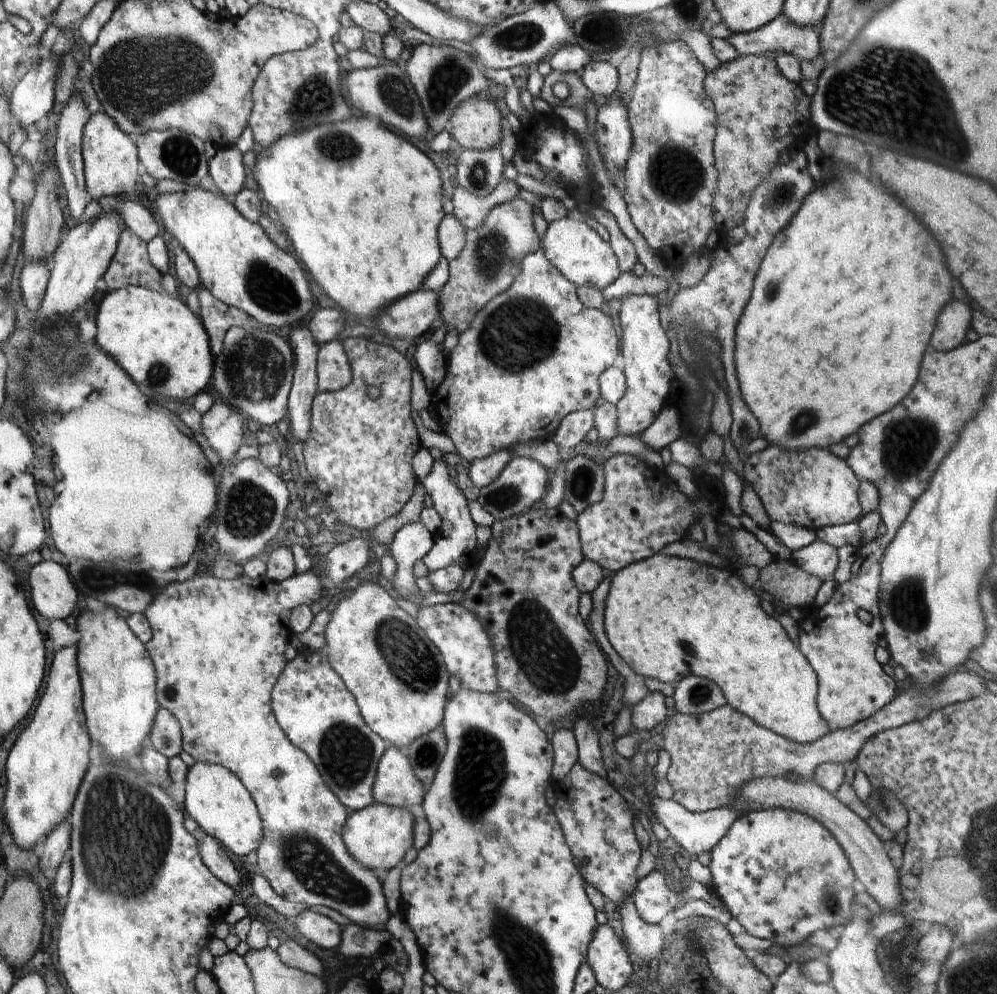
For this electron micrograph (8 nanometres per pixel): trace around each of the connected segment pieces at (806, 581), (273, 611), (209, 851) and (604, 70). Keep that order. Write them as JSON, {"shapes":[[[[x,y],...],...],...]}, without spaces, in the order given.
{"shapes":[[[[774,558],[770,565],[757,570],[762,588],[771,594],[775,601],[786,606],[802,608],[815,602],[823,580],[807,574],[793,561]]],[[[310,568],[307,572],[293,575],[291,578],[280,583],[271,582],[265,577],[252,579],[244,574],[234,578],[234,580],[222,580],[215,578],[210,573],[196,574],[191,580],[172,582],[161,591],[160,595],[156,596],[156,599],[143,613],[147,616],[153,632],[153,638],[145,646],[148,655],[155,664],[157,702],[161,708],[168,710],[177,719],[181,729],[182,749],[189,753],[196,763],[216,764],[230,770],[242,782],[242,785],[251,795],[257,810],[260,810],[259,816],[262,818],[264,839],[260,844],[259,850],[256,850],[256,856],[258,857],[256,869],[261,876],[264,876],[264,879],[270,884],[272,890],[286,901],[292,903],[301,902],[306,904],[306,906],[325,906],[326,908],[336,910],[344,918],[348,918],[351,924],[356,924],[361,928],[375,930],[378,929],[378,926],[383,926],[384,928],[384,924],[390,919],[390,912],[388,911],[387,901],[383,892],[383,883],[376,876],[375,870],[363,866],[356,858],[353,858],[352,854],[348,853],[347,847],[344,845],[343,830],[350,816],[350,812],[326,787],[324,780],[320,777],[319,771],[312,763],[312,760],[298,746],[294,746],[286,738],[286,734],[280,730],[278,722],[274,720],[274,714],[272,714],[272,708],[270,708],[271,691],[288,662],[284,657],[284,650],[286,642],[292,636],[292,631],[288,626],[290,624],[290,610],[297,605],[304,604],[310,606],[324,594],[319,582],[320,576],[318,576],[318,572],[317,569]]],[[[204,832],[197,833],[197,840],[201,860],[212,872],[212,875],[221,882],[228,884],[232,889],[238,890],[240,874],[218,842],[213,837],[204,834]]],[[[590,61],[580,74],[584,87],[596,98],[608,98],[618,89],[619,74],[614,61]]]]}

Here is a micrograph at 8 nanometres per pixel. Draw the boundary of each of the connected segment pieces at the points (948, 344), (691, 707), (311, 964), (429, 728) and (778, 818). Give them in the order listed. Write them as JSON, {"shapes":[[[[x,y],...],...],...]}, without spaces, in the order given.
{"shapes":[[[[962,300],[948,302],[936,320],[929,348],[934,351],[949,351],[960,346],[966,340],[968,330],[973,328],[970,308]]],[[[691,675],[685,677],[674,692],[675,710],[686,715],[713,712],[727,705],[720,688],[710,680]]],[[[291,939],[282,941],[275,951],[279,960],[286,966],[300,970],[302,973],[322,978],[325,967],[322,962],[306,948],[299,946]]],[[[378,581],[366,582],[351,591],[331,614],[325,631],[326,648],[332,669],[358,704],[364,723],[382,740],[390,742],[392,747],[406,751],[414,740],[441,728],[450,674],[441,653],[417,620],[399,608],[390,595]]],[[[758,809],[749,810],[744,812],[727,831],[727,834],[713,847],[710,856],[710,871],[713,874],[714,880],[714,892],[721,905],[732,913],[734,919],[740,923],[740,926],[744,928],[746,933],[750,937],[757,937],[758,939],[768,940],[775,946],[796,946],[800,945],[803,941],[810,939],[810,936],[814,932],[830,931],[831,929],[837,929],[838,926],[844,925],[844,922],[848,920],[850,916],[850,910],[852,910],[852,904],[856,903],[856,892],[854,891],[854,871],[848,862],[848,857],[841,847],[841,844],[837,842],[832,834],[822,825],[811,817],[796,811],[790,811],[787,809]]]]}

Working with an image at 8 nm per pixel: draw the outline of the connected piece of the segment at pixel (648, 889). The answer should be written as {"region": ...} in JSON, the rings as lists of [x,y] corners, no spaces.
{"region":[[[653,871],[637,883],[632,894],[635,908],[643,922],[659,924],[671,912],[682,906],[682,900],[668,888],[664,876]]]}

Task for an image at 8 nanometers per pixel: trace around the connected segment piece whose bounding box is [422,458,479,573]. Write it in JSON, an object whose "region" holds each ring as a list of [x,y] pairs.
{"region":[[[443,458],[440,461],[434,461],[432,470],[425,476],[422,484],[427,494],[431,496],[433,508],[438,512],[442,520],[441,528],[435,534],[434,547],[423,559],[426,568],[432,573],[453,563],[458,564],[461,558],[466,558],[475,548],[478,548],[478,540],[475,534],[477,525],[473,522],[469,514],[465,496],[452,483],[446,462]]]}

